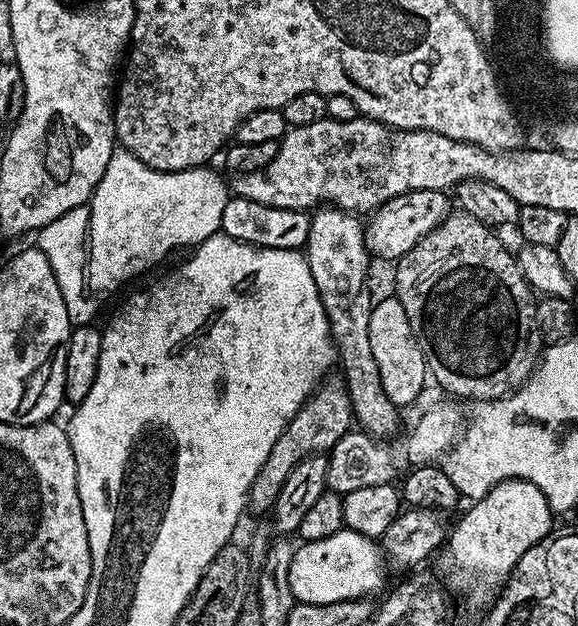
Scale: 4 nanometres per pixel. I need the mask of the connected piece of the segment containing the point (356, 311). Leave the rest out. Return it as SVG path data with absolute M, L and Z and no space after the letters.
M328 204L314 209L309 219L309 238L305 241L303 253L329 317L329 330L337 347L339 366L345 369L343 385L349 392L356 425L370 437L390 440L399 430L402 411L384 391L379 365L371 352L368 325L375 298L369 295L371 255L365 247L362 219L348 210L338 210Z

